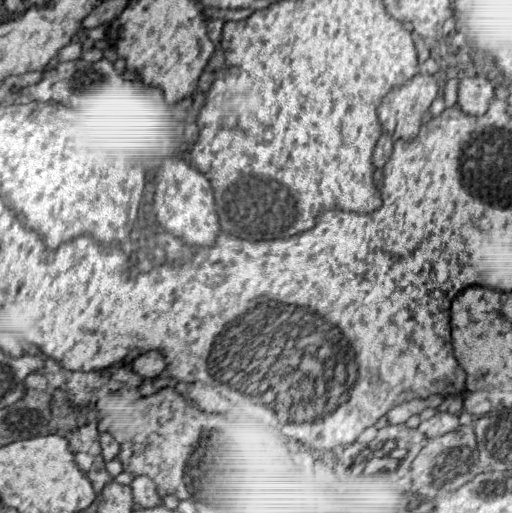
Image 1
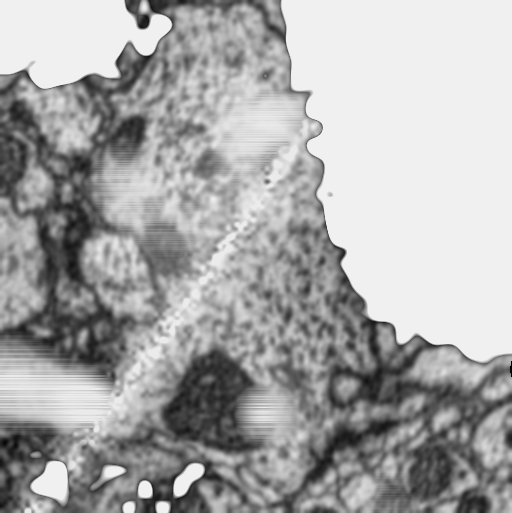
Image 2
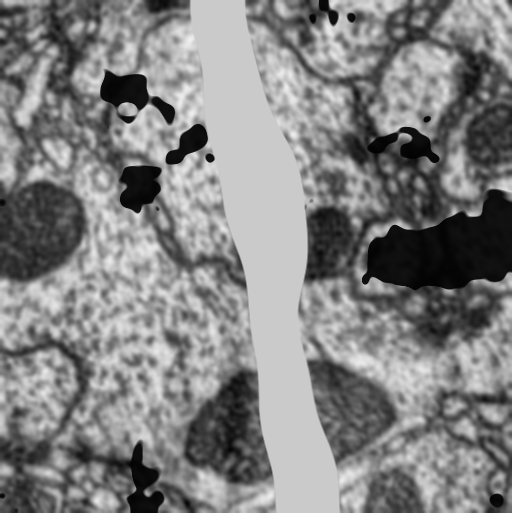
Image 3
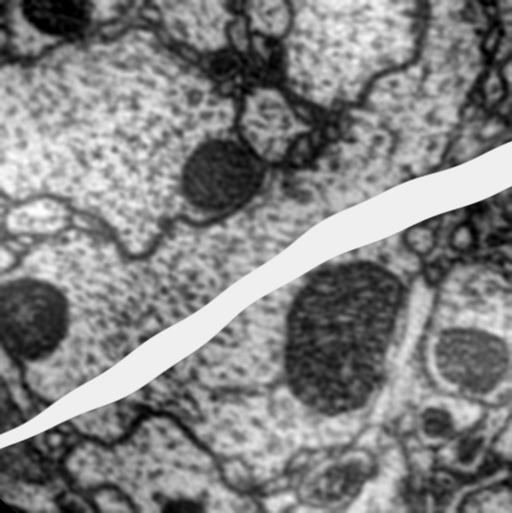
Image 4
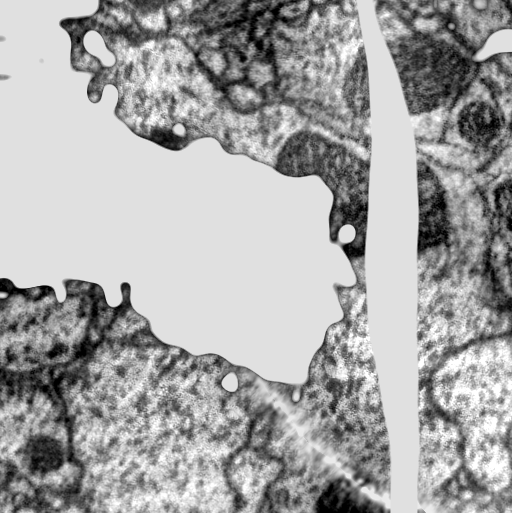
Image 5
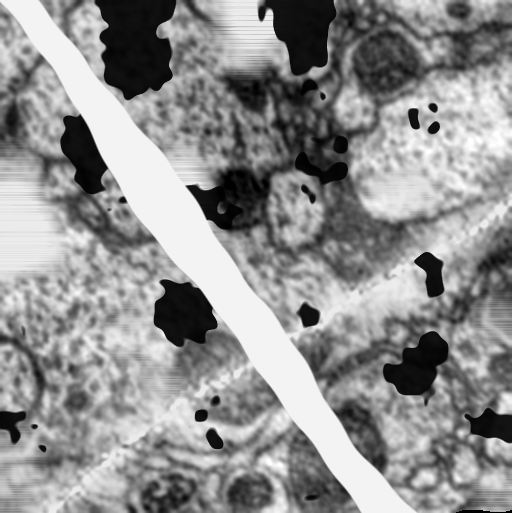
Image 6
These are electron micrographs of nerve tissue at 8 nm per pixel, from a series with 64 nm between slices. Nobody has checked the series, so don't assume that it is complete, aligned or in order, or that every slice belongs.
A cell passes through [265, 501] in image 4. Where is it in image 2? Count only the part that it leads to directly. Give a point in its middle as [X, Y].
[358, 490]

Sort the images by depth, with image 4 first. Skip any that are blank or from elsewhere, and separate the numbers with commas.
4, 1, 5, 3, 6, 2

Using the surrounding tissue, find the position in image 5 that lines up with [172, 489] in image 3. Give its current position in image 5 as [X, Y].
[475, 220]

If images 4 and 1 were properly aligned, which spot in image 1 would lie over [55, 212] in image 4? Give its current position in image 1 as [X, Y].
[398, 111]

